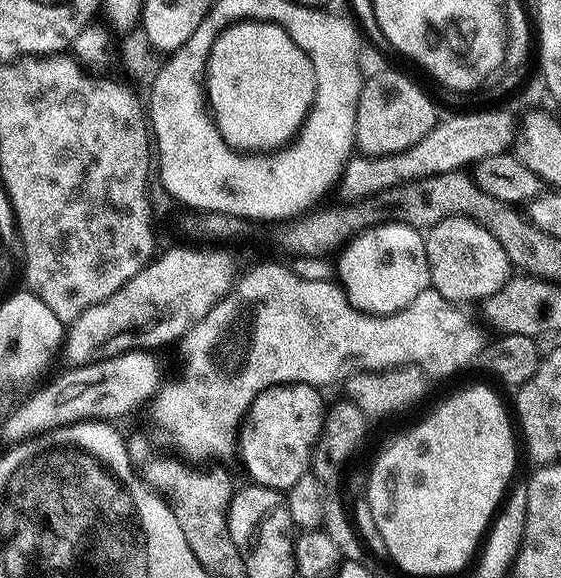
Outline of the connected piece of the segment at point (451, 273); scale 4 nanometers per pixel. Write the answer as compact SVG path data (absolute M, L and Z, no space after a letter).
M450 217L426 230L431 288L452 303L483 302L498 291L513 273L501 243L470 217Z

